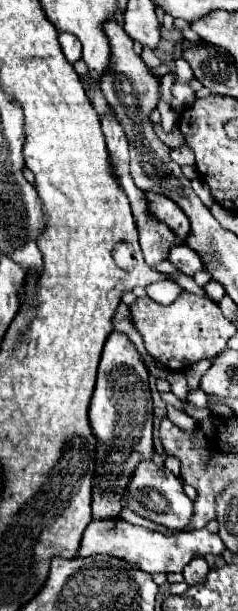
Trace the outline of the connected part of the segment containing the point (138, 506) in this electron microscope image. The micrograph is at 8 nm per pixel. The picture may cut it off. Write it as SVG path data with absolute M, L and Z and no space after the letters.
M140 460L140 464L136 466L130 484L124 490L124 508L170 530L186 528L192 518L192 500L184 494L182 480L174 476L168 468L158 466L154 460Z

